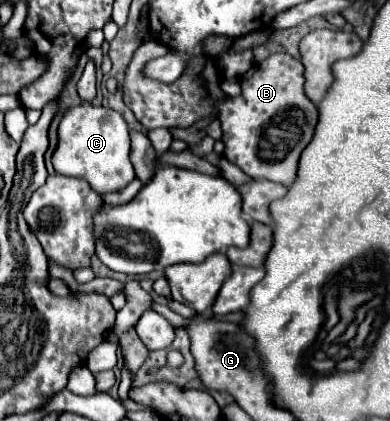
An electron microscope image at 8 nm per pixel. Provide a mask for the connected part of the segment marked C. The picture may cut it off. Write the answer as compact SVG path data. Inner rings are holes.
M92 104L72 106L58 124L58 146L52 154L52 166L62 176L86 180L98 194L116 192L134 180L134 168L128 158L128 124L116 110Z

